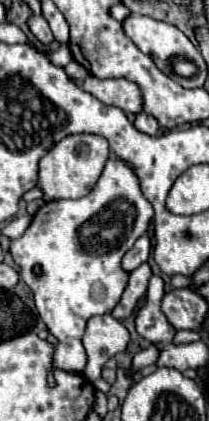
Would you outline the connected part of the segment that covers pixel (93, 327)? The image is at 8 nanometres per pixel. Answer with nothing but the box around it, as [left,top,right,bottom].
[83,314,129,382]

